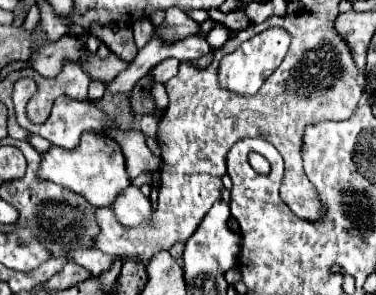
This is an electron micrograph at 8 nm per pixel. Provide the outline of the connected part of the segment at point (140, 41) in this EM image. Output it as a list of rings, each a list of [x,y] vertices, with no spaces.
[[[147,18],[134,22],[133,26],[136,46],[141,49],[152,38],[154,25]]]

